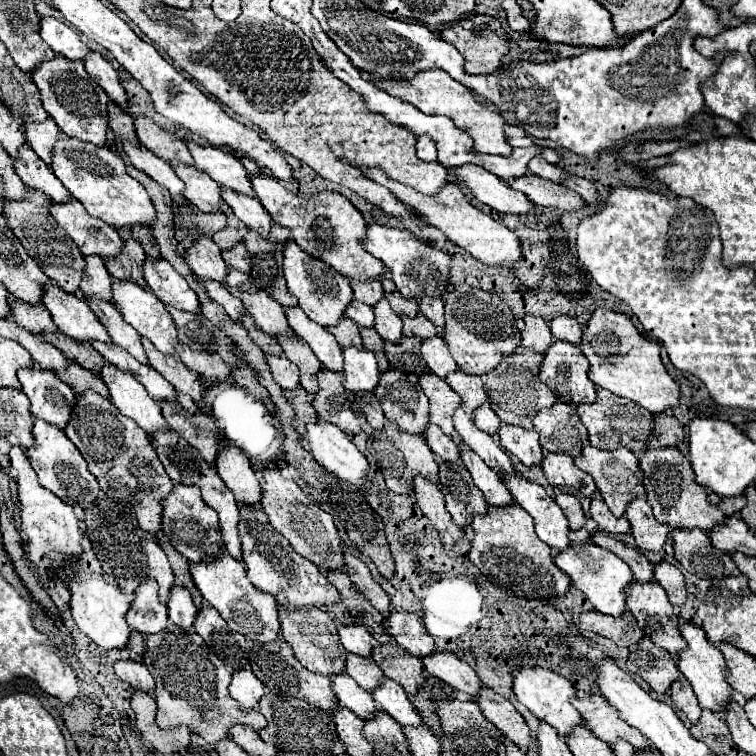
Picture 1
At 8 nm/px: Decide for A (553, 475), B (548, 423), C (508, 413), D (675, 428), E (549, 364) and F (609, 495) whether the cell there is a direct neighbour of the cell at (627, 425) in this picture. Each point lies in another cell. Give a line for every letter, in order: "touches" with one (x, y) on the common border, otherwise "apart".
A: apart
B: touches (582, 423)
C: apart
D: touches (653, 425)
E: touches (590, 403)
F: touches (611, 449)

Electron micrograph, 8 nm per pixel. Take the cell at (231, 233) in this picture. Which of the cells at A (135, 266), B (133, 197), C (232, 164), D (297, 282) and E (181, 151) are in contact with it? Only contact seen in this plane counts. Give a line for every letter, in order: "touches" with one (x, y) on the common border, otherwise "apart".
A: apart
B: apart
C: apart
D: apart
E: apart

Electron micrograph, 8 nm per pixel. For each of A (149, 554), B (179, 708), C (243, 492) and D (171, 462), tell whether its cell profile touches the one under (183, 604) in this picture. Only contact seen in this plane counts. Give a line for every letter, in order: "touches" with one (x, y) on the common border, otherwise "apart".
A: touches (169, 594)
B: touches (181, 627)
C: apart
D: apart

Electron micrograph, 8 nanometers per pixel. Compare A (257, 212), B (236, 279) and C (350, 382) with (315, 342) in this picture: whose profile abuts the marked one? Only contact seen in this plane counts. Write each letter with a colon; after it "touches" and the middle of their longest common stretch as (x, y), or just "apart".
A: apart
B: touches (288, 323)
C: touches (343, 360)

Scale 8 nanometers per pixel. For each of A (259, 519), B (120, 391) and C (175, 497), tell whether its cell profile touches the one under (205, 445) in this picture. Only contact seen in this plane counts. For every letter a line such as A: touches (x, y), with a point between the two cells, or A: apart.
A: apart
B: touches (163, 415)
C: apart

